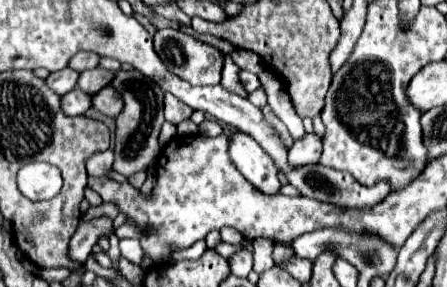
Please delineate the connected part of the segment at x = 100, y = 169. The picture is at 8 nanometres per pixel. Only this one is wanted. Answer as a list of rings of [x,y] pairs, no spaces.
[[[110,149],[104,153],[96,153],[96,157],[88,159],[88,165],[86,165],[88,175],[96,177],[96,179],[110,179],[112,161],[114,161],[114,155]]]

